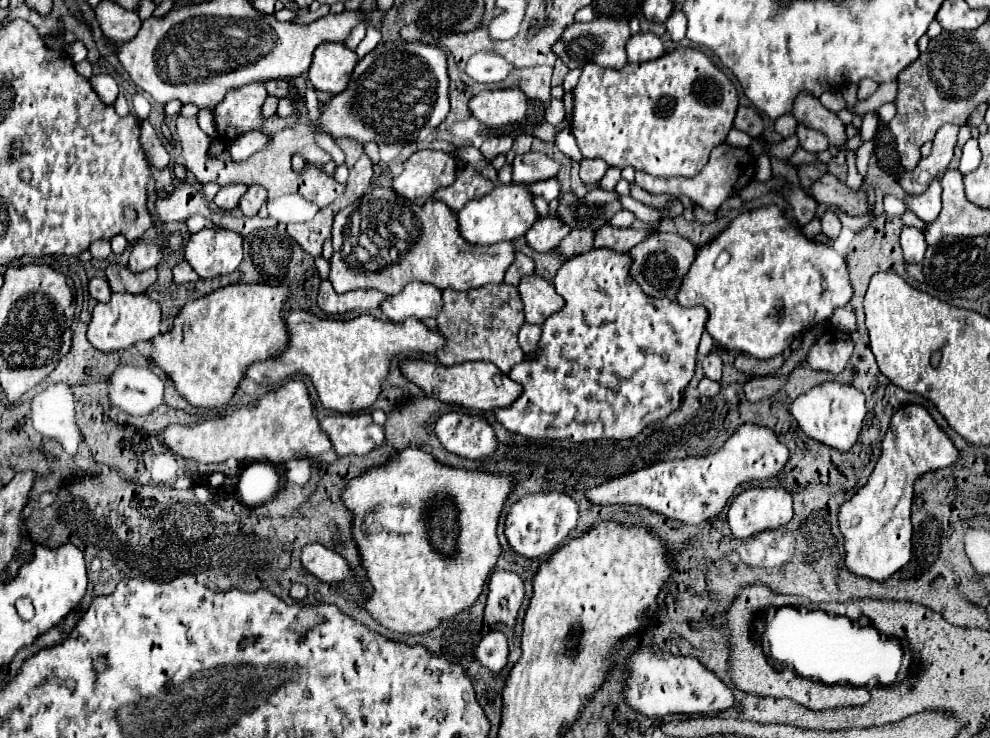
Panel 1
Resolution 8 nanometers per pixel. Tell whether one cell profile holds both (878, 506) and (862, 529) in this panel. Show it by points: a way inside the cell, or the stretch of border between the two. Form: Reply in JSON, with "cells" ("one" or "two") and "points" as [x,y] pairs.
{"cells":"one","points":[[875,518]]}

